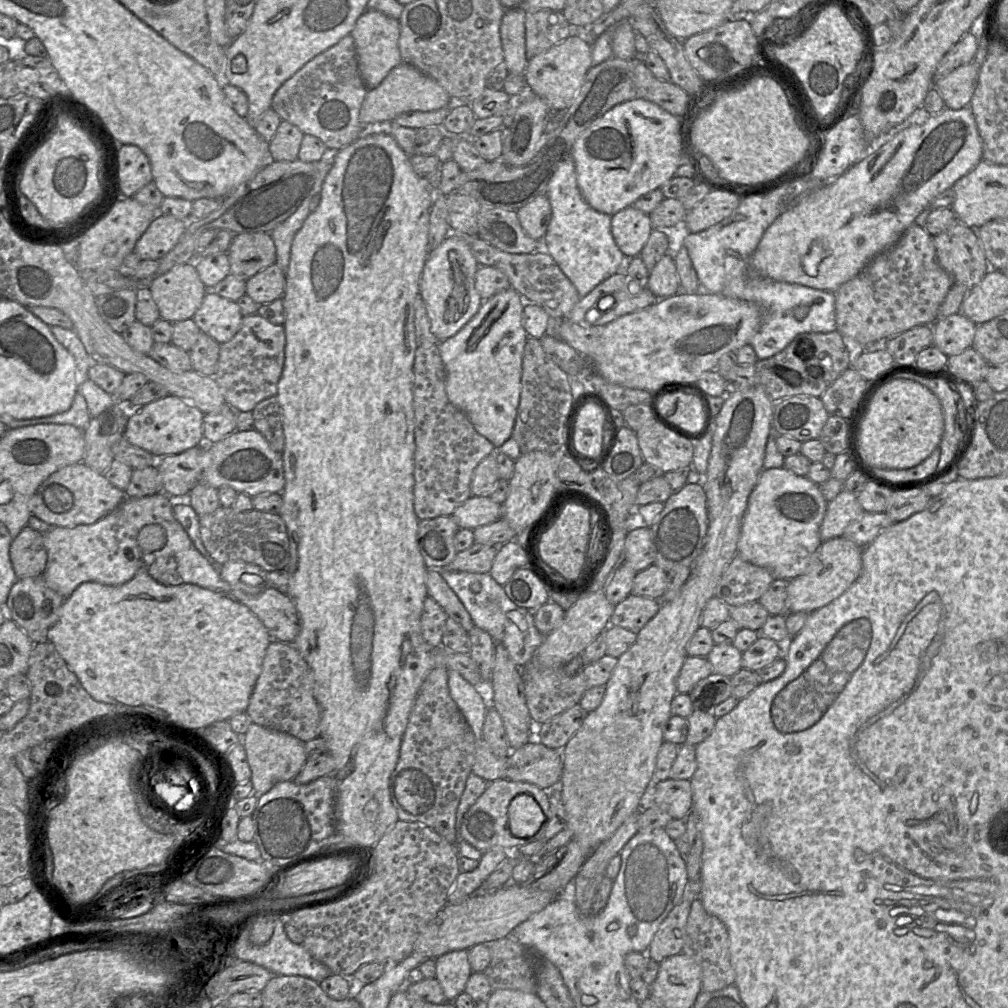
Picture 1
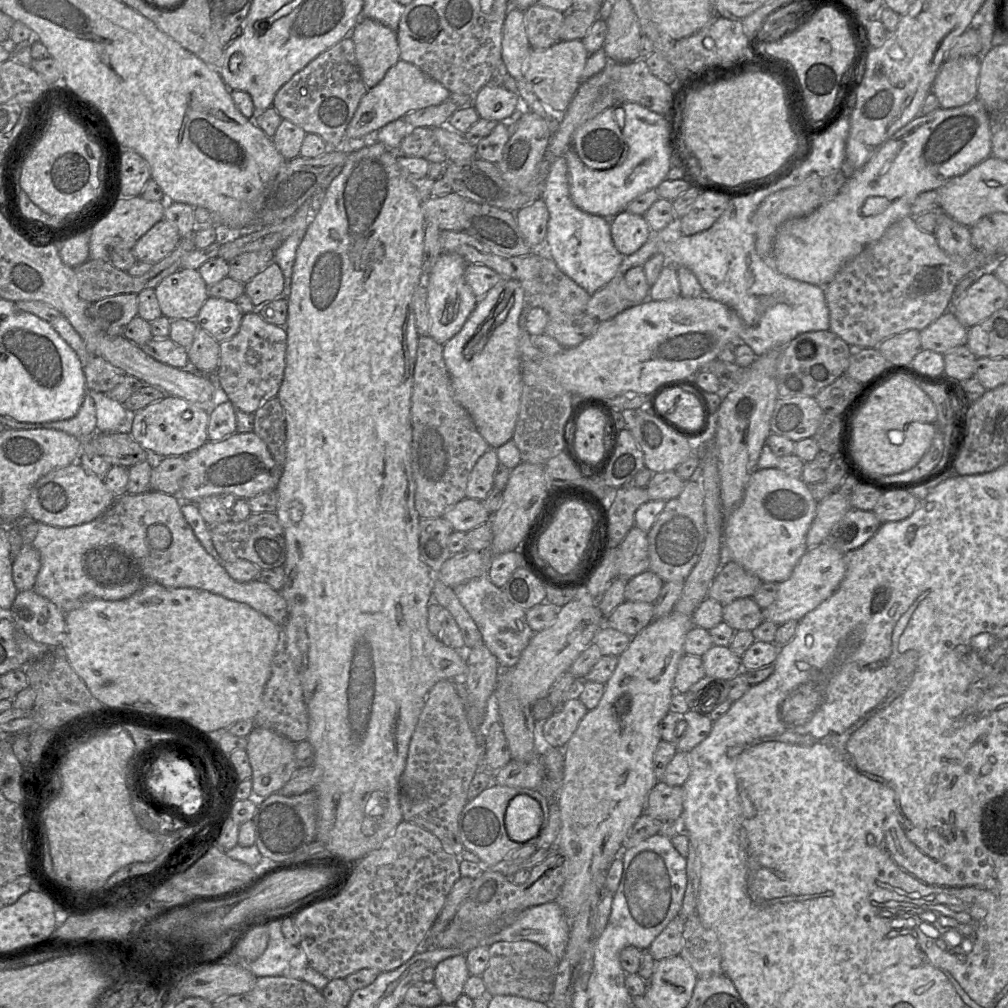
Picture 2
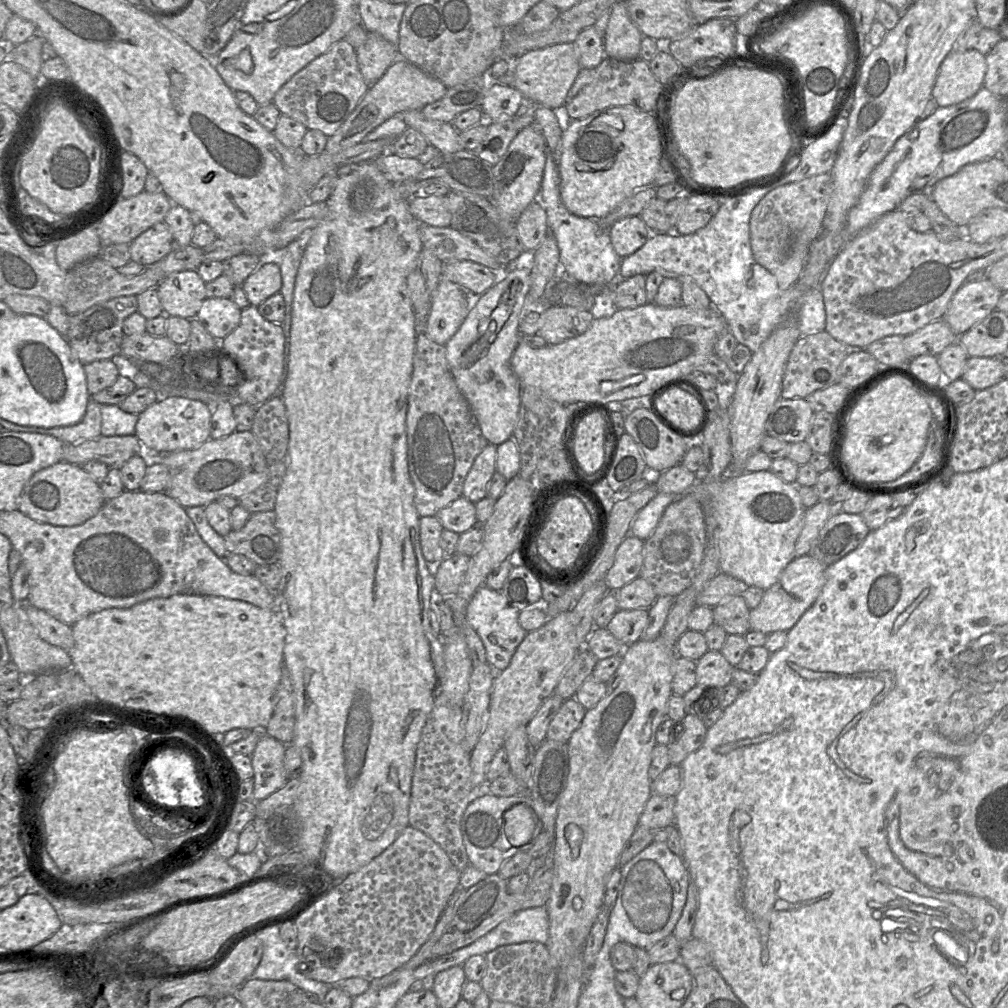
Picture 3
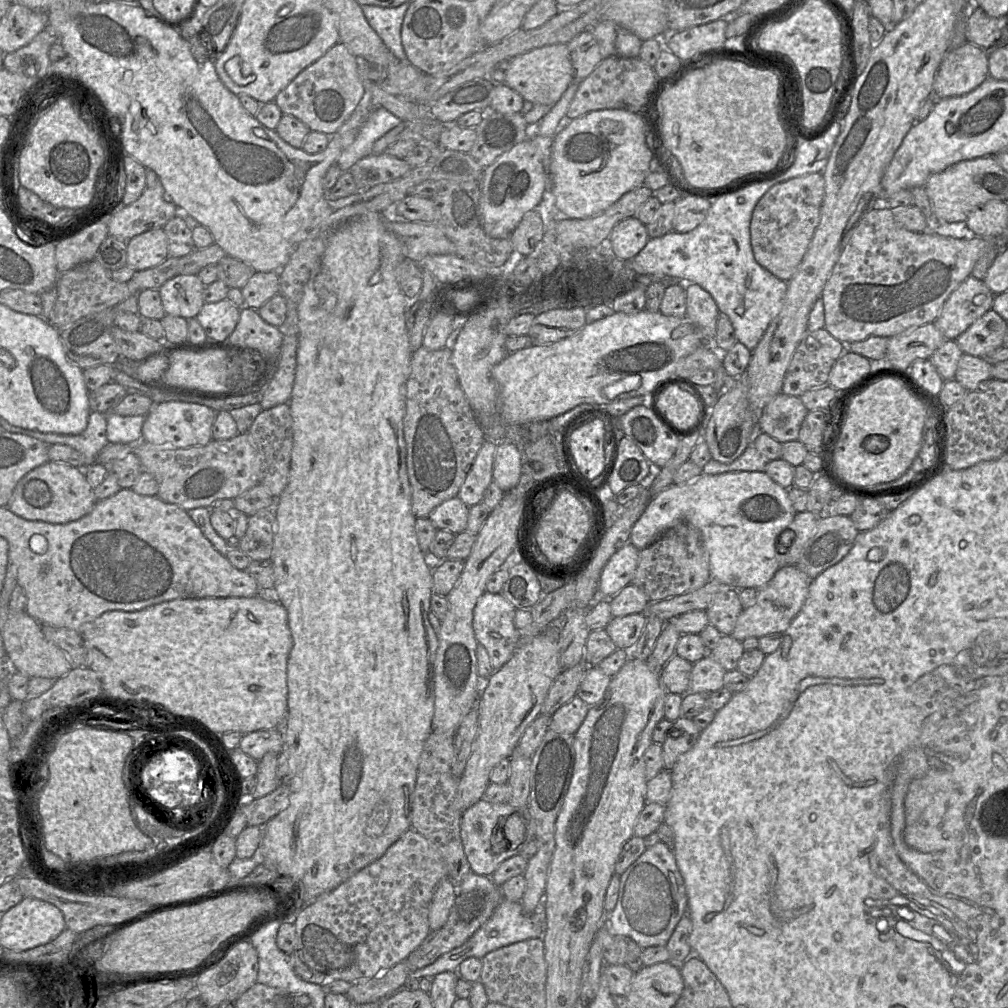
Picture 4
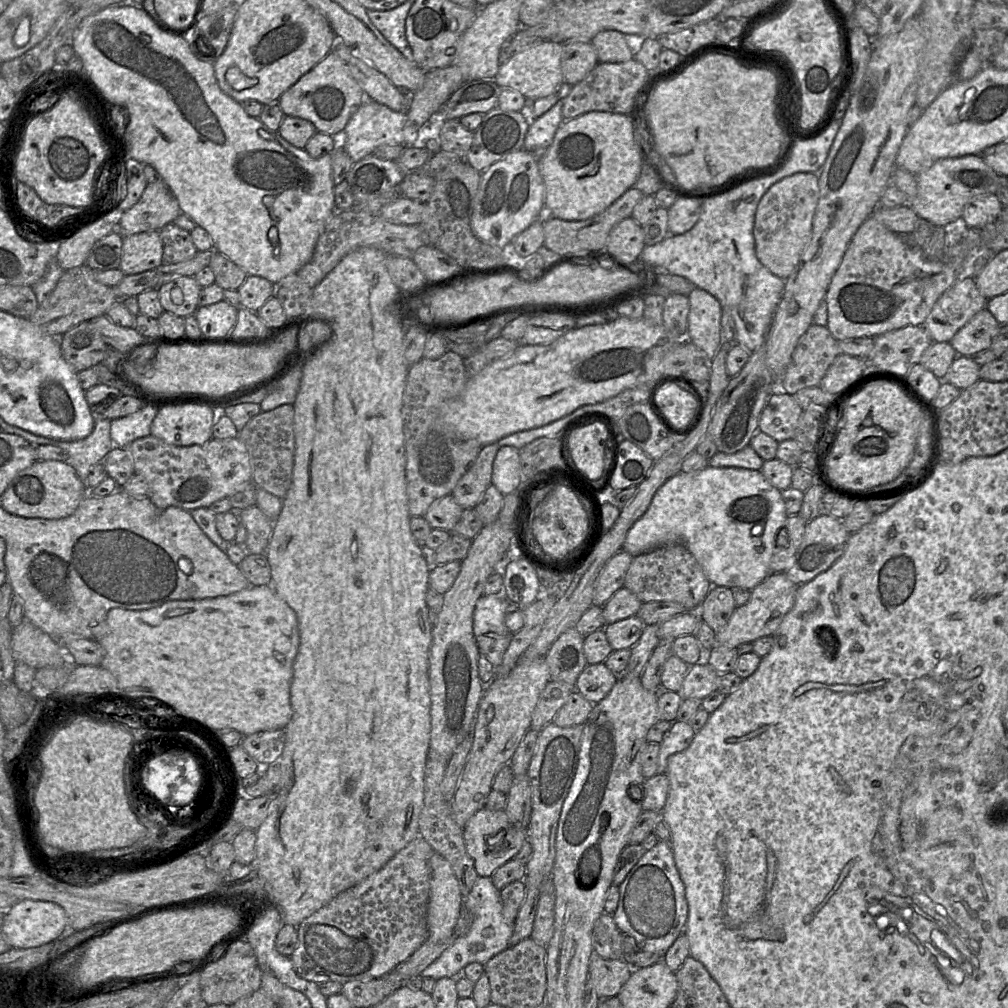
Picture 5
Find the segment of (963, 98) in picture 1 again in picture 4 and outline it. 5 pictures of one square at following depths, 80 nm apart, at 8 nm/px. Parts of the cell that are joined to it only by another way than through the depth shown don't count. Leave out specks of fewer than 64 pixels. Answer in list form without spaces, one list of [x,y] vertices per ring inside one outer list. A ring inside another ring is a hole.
[[[965,42],[956,49],[950,49],[942,60],[933,83],[935,99],[965,95],[989,77],[988,55],[980,47]]]

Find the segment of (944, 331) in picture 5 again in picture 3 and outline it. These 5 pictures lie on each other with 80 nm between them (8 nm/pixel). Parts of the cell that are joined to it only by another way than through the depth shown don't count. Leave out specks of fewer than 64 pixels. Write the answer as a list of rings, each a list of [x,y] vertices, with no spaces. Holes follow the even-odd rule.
[[[988,278],[965,282],[952,297],[943,319],[959,337],[996,310],[1002,293]]]

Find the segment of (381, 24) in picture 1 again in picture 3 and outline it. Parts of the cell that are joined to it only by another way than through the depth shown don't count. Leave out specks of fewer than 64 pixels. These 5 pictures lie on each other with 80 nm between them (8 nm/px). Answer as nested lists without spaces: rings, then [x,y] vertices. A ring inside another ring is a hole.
[[[368,33],[366,41],[356,49],[359,70],[370,86],[377,82],[399,58],[398,49],[378,34]]]

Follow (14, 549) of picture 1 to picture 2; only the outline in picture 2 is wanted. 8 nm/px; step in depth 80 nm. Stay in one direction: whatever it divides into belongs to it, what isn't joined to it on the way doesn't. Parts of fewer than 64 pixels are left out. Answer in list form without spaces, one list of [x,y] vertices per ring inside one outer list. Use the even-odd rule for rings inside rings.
[[[24,543],[13,560],[13,581],[18,591],[34,588],[40,567],[39,552],[32,545]]]

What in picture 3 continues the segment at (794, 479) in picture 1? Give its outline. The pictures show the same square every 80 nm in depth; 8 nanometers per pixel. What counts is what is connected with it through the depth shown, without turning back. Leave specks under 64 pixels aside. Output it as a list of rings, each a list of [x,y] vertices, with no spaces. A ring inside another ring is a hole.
[[[770,470],[766,471],[755,471],[742,473],[740,475],[725,475],[724,477],[717,480],[703,480],[695,481],[695,484],[690,488],[688,494],[694,494],[701,503],[703,509],[703,502],[707,501],[707,504],[711,507],[711,515],[716,520],[716,528],[714,529],[714,540],[718,546],[719,551],[719,570],[725,574],[735,577],[748,586],[759,587],[763,590],[770,588],[774,585],[785,567],[795,558],[795,544],[799,537],[799,534],[803,527],[803,518],[806,511],[806,507],[803,505],[796,484],[789,484],[781,480],[779,477],[774,475]]]

